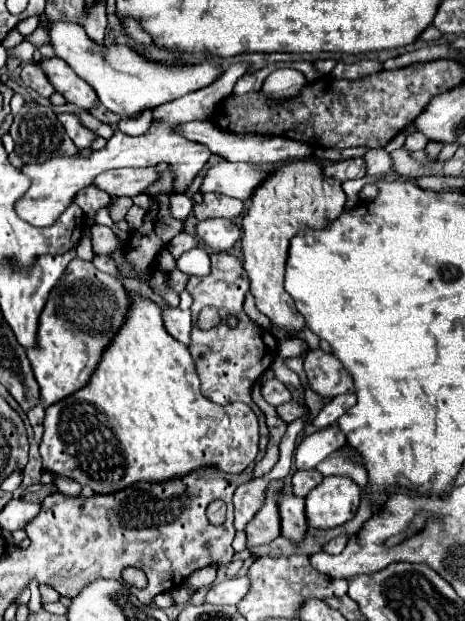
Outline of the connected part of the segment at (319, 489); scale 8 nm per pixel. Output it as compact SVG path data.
M324 477L306 497L308 527L332 529L350 521L360 503L360 487L344 477Z

